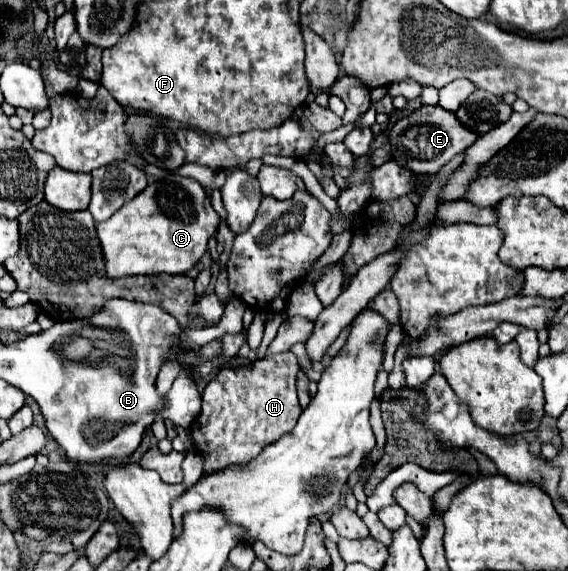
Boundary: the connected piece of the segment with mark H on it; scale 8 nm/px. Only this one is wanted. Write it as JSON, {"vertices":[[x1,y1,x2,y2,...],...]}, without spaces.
{"vertices":[[286,351,250,365,220,369,202,393,200,417,192,423,194,449,206,459,204,471,212,473,228,465,242,465,258,457,262,449,290,433,302,413,296,397,298,359]]}

